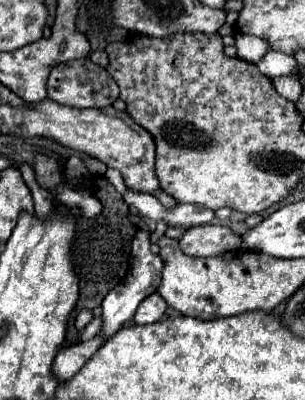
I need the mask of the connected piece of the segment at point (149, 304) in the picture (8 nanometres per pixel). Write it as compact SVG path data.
M157 293L149 295L139 307L137 307L137 313L135 313L135 319L133 323L137 325L149 325L149 323L157 323L163 319L167 311L167 305L165 305L165 299Z

